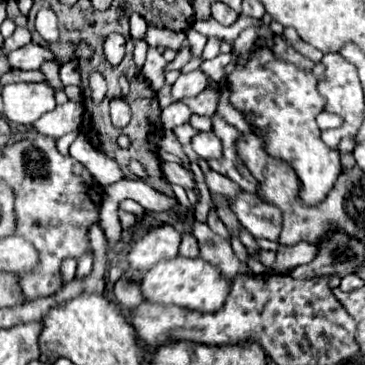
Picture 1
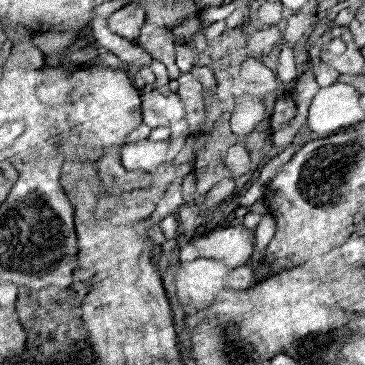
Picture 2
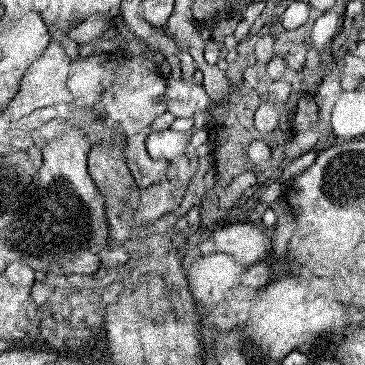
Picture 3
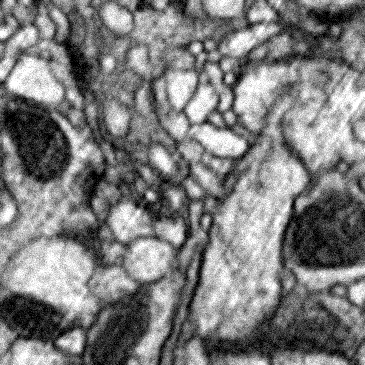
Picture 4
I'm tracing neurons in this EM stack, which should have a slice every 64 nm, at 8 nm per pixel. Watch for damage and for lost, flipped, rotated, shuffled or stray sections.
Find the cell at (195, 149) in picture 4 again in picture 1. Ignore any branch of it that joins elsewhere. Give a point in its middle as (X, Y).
(216, 183)

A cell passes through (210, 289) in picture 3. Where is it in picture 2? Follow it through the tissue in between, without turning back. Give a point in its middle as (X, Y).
(197, 283)

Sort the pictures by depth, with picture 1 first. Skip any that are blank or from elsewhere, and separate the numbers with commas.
1, 3, 2, 4

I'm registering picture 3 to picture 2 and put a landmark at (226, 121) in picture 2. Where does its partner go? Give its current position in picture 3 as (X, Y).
(249, 116)

